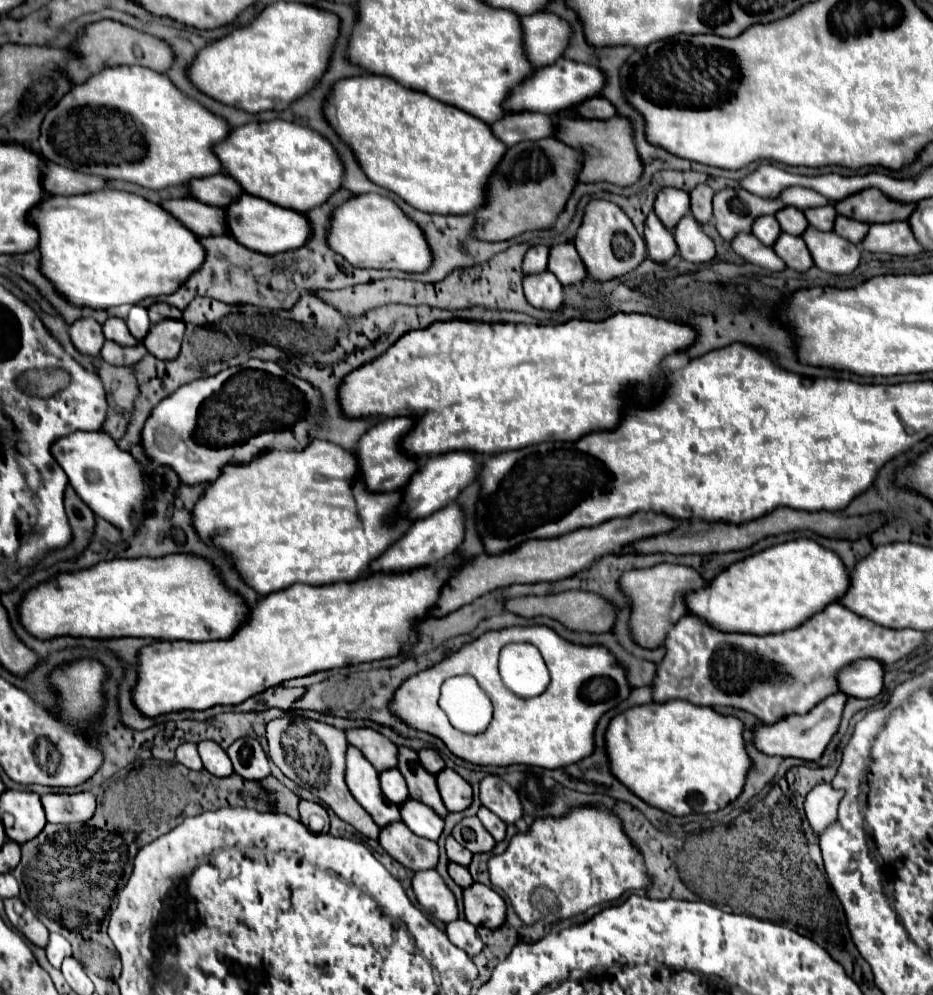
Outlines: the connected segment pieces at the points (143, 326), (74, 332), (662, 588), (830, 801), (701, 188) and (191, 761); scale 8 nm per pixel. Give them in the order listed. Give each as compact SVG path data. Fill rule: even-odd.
M135 304L127 316L127 326L129 326L129 332L137 338L137 340L143 340L143 336L149 332L151 328L151 322L149 322L149 316L147 316L147 308L141 306L141 304Z
M79 318L71 324L69 328L69 334L71 334L71 340L75 346L79 346L77 350L83 352L83 354L99 354L103 344L105 344L105 336L103 336L103 326L93 320L93 318ZM79 326L85 326L85 328L79 328Z
M657 564L645 570L631 570L625 572L621 578L623 590L631 596L633 612L631 612L631 632L633 638L645 648L659 648L667 632L677 624L679 618L689 614L685 596L689 592L701 590L707 586L707 580L691 566L683 564Z
M831 784L815 786L805 800L805 816L815 832L823 832L827 826L837 820L837 804L841 800L841 792L833 790Z
M699 184L689 194L691 194L691 214L699 224L707 224L711 220L711 198L715 192L707 184Z
M181 744L177 748L177 762L185 764L191 770L201 770L203 764L201 764L201 758L197 754L197 744Z

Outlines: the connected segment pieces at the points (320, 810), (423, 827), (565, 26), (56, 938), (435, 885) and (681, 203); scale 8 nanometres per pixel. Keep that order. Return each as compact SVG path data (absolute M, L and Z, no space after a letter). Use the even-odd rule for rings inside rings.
M301 800L301 804L299 804L299 812L301 812L301 822L303 822L303 824L309 824L309 816L311 816L311 814L319 814L319 816L325 820L325 828L323 828L323 832L329 830L329 816L327 816L327 810L325 810L321 804L317 804L317 802L309 802L309 800Z
M407 798L401 806L401 820L409 826L411 832L417 836L423 836L427 840L437 840L443 832L443 818L433 808L427 808L427 804Z
M537 12L521 18L525 28L525 46L527 56L535 66L555 64L555 60L563 58L569 40L573 38L573 28L569 22L559 18L557 14Z
M51 934L51 940L49 940L45 952L47 952L49 962L51 962L55 968L61 968L63 958L65 958L65 956L71 956L71 944L69 944L63 936Z
M421 870L411 880L417 902L425 912L441 922L457 920L457 902L437 870Z
M661 188L653 210L663 226L673 230L675 224L689 212L689 194L679 188Z

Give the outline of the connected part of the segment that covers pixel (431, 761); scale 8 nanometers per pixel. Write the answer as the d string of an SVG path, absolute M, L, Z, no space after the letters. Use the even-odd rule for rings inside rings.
M421 748L419 750L419 762L427 768L427 772L431 772L431 774L437 774L437 772L441 772L443 768L445 768L445 762L443 762L443 758L437 754L437 750L433 750L433 748Z

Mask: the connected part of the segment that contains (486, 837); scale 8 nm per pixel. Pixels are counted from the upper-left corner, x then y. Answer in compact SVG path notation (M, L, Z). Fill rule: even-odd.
M467 816L463 818L455 828L453 828L453 836L455 840L469 848L473 854L477 852L489 852L495 846L493 836L483 828L483 824L479 822L477 816Z

